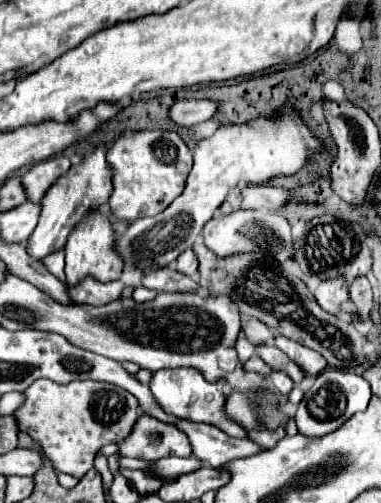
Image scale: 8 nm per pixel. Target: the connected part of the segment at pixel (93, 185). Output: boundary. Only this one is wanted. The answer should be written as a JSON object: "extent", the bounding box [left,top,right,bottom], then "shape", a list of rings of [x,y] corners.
{"extent":[28,146,112,260],"shape":[[[98,146],[94,152],[86,154],[80,164],[74,164],[64,176],[60,176],[42,198],[42,214],[34,234],[28,238],[28,254],[36,260],[42,260],[46,254],[62,248],[74,224],[90,210],[106,204],[112,192],[112,166],[106,160],[108,146]]]}

